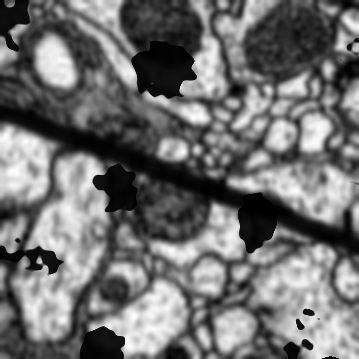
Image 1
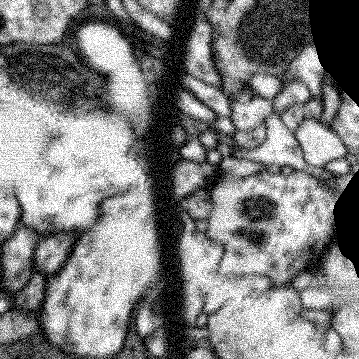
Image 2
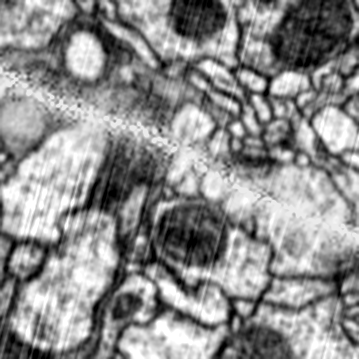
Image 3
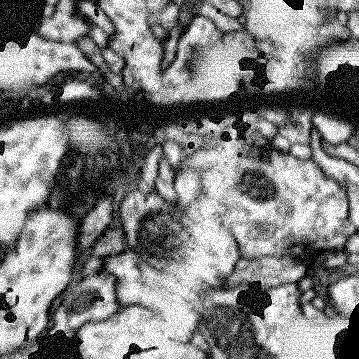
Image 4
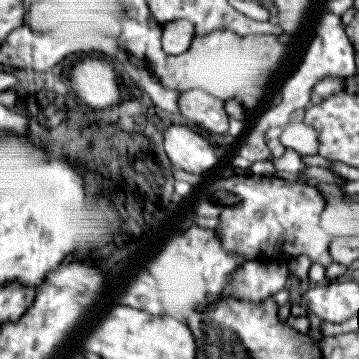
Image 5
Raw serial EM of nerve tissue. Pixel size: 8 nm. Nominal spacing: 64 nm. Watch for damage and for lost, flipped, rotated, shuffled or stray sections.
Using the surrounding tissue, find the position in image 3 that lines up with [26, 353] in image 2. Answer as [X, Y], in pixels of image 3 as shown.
[4, 344]

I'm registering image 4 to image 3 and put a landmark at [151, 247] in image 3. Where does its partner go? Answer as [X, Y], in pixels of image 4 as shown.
[124, 246]

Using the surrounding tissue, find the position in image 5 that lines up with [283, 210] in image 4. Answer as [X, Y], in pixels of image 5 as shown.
[258, 216]

